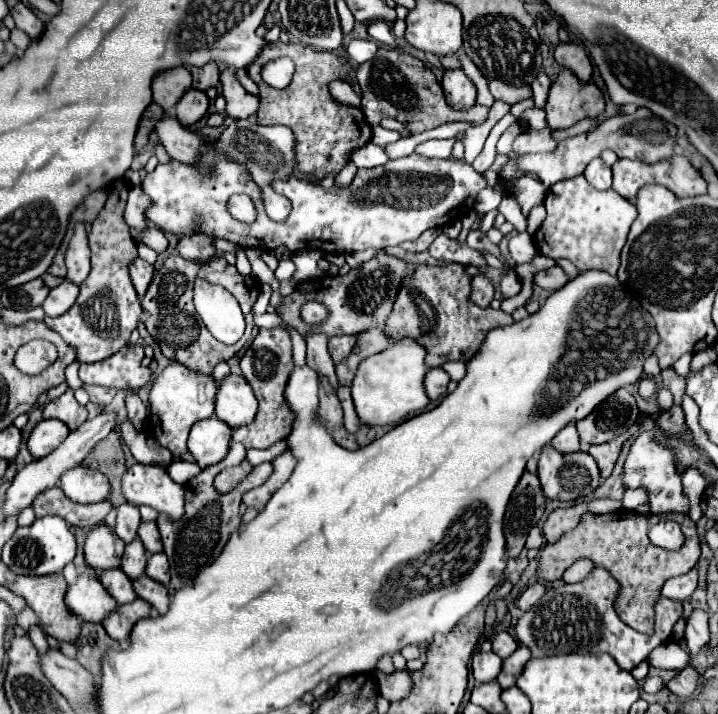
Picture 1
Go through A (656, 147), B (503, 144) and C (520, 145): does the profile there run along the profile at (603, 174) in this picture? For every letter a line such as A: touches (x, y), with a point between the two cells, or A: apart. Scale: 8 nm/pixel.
A: touches (588, 163)
B: apart
C: apart

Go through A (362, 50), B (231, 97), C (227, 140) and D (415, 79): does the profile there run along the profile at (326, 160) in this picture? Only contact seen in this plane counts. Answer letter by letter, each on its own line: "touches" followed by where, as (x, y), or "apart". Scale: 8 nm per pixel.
A: touches (348, 62)
B: touches (258, 106)
C: touches (287, 127)
D: touches (366, 119)

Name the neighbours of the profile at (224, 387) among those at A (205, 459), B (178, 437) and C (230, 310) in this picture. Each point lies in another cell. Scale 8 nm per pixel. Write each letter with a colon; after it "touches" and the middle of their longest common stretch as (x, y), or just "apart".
A: touches (223, 421)
B: touches (214, 398)
C: apart

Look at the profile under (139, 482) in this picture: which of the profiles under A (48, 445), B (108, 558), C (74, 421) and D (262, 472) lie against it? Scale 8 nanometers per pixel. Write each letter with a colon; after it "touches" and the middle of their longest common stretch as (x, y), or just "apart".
A: apart
B: apart
C: apart
D: touches (183, 507)

